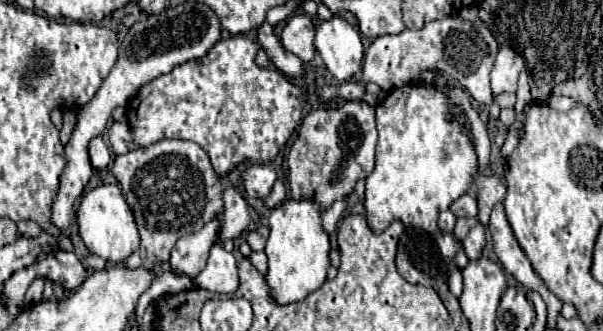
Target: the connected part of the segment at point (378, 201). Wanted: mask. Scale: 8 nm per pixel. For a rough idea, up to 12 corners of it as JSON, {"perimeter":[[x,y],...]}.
{"perimeter":[[436,88],[376,104],[376,166],[362,204],[374,234],[426,230],[478,172]]}

